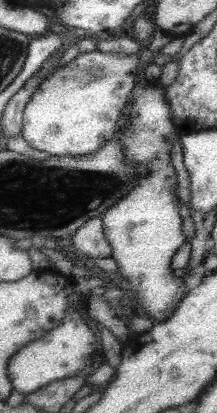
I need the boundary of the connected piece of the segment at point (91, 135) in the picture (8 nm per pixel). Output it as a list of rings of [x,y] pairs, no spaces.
[[[93,50],[79,53],[76,58],[63,67],[58,67],[57,60],[55,67],[26,107],[22,135],[28,144],[51,156],[84,156],[103,148],[106,142],[116,136],[120,122],[119,114],[129,98],[129,93],[135,88],[138,58],[138,53],[119,55],[118,53]]]

